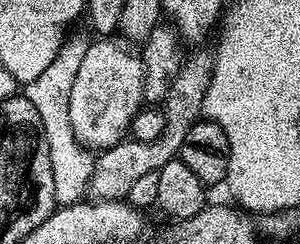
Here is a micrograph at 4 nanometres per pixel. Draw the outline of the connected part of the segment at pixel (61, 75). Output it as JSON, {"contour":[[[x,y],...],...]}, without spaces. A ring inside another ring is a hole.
{"contour":[[[70,34],[55,53],[55,59],[35,81],[27,84],[27,94],[31,105],[39,112],[43,121],[43,133],[47,133],[47,149],[51,149],[51,173],[55,177],[55,197],[58,204],[76,203],[89,190],[89,178],[93,172],[94,156],[86,148],[78,144],[75,133],[71,129],[71,81],[75,73],[79,73],[79,64],[83,61],[83,53],[87,53],[90,36]]]}

